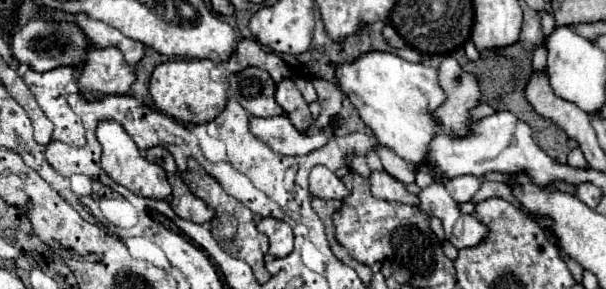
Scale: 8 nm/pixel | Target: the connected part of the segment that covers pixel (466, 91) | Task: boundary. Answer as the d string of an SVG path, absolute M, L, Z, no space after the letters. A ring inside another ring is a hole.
M450 55L444 57L438 69L438 81L448 99L446 105L442 105L438 113L434 113L434 117L438 117L438 121L442 121L442 125L454 135L464 135L472 125L470 109L480 103L478 83L474 75L462 71L458 61Z

